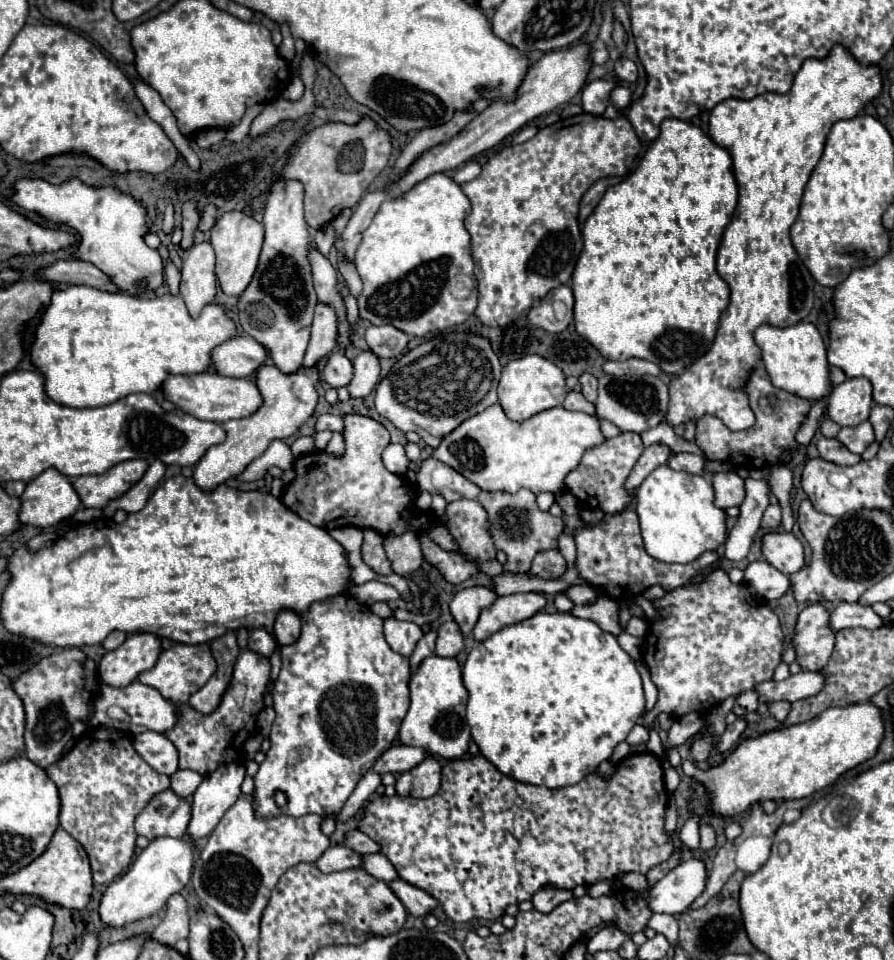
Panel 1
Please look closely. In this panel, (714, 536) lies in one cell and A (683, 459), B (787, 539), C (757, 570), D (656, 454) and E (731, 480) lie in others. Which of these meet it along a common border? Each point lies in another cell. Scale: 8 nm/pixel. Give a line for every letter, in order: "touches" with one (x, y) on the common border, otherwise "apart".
A: touches (684, 470)
B: apart
C: apart
D: touches (647, 476)
E: touches (713, 495)

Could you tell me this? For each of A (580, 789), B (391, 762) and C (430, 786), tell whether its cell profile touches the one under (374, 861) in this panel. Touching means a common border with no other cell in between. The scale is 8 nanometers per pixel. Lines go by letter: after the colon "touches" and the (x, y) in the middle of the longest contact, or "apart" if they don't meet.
A: touches (390, 862)
B: apart
C: apart

